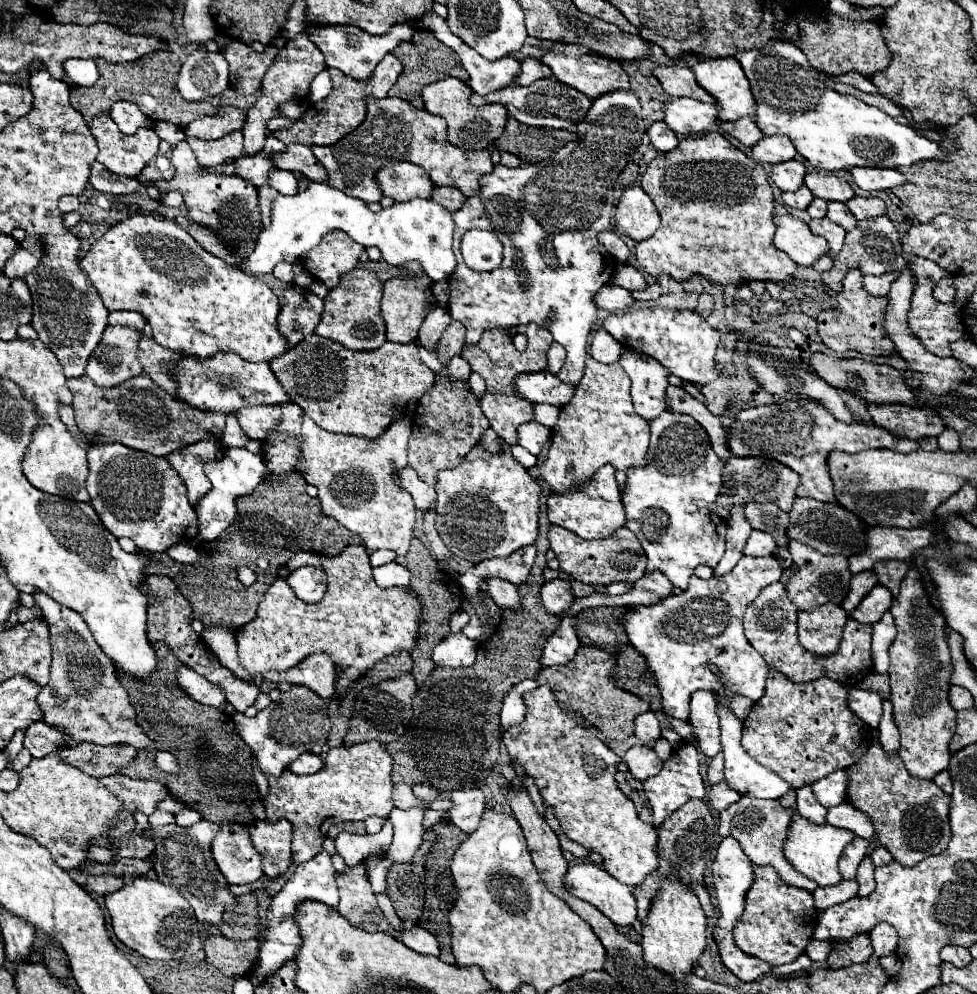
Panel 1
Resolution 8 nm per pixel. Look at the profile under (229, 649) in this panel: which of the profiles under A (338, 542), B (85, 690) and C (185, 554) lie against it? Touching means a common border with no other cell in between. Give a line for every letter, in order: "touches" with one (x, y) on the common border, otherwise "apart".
A: touches (220, 627)
B: apart
C: apart

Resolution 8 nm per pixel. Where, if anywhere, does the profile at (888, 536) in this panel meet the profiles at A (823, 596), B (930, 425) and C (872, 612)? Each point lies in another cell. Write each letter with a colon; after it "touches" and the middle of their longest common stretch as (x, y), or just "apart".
A: touches (849, 566)
B: apart
C: apart

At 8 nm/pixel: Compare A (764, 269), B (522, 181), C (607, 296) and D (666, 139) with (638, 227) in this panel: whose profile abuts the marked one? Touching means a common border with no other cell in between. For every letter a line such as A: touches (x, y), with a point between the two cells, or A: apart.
A: touches (655, 207)
B: touches (611, 218)
C: apart
D: apart

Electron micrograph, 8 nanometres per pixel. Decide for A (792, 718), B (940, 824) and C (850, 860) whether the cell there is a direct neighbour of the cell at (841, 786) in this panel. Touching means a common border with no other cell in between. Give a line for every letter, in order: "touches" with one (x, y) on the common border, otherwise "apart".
A: touches (828, 773)
B: touches (848, 783)
C: apart

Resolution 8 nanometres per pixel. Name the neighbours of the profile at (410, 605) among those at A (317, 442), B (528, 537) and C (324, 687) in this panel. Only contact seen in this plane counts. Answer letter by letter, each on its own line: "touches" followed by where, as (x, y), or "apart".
A: touches (366, 549)
B: apart
C: touches (332, 664)

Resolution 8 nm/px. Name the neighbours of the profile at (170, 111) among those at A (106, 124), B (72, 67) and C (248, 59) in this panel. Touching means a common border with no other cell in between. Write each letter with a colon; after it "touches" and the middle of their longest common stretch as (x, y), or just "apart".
A: touches (97, 116)
B: touches (95, 82)
C: touches (242, 93)

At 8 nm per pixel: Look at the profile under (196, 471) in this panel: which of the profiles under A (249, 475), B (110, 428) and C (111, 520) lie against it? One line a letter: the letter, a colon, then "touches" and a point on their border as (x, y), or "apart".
A: touches (207, 476)
B: touches (192, 443)
C: touches (182, 480)

